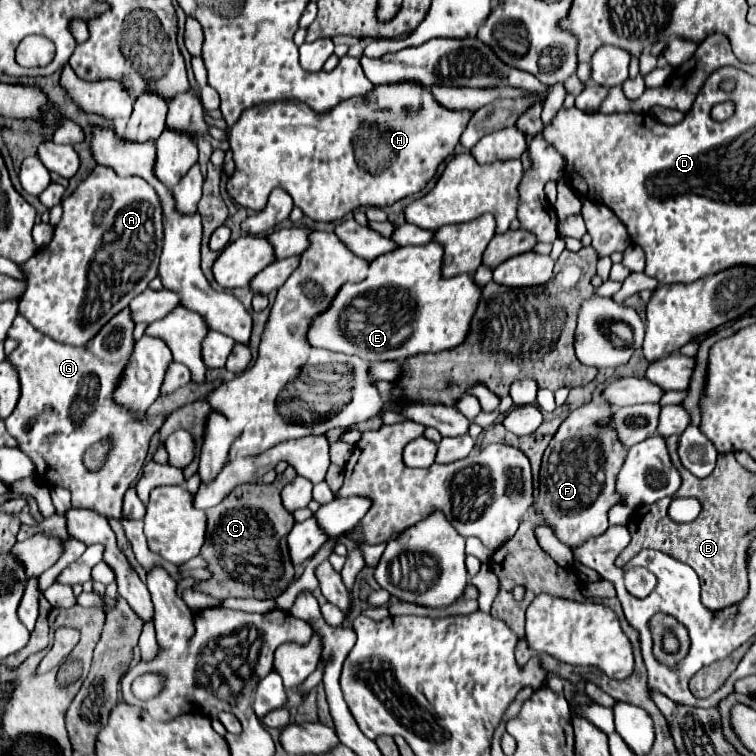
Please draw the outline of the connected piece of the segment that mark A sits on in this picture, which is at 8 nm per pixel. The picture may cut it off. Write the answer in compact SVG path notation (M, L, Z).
M95 167L91 171L91 175L71 193L63 199L63 217L59 221L59 225L55 227L55 233L53 233L53 239L47 247L39 249L31 259L27 259L27 263L21 263L19 269L25 273L27 277L27 291L25 295L19 299L19 315L23 315L37 331L43 331L45 335L49 335L51 339L55 339L57 343L67 343L67 345L73 345L73 347L83 347L85 343L91 341L91 337L95 337L103 325L109 323L109 319L113 315L117 315L121 309L125 309L129 305L129 301L139 295L141 291L147 289L147 283L157 275L157 265L159 265L159 255L161 255L161 247L163 247L163 221L161 221L161 203L159 203L159 195L155 195L155 189L145 181L145 179L139 179L135 175L131 177L121 177L121 175L115 175L115 171L111 171L111 167Z

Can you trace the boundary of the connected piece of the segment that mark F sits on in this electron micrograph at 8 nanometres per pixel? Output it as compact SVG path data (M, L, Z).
M591 401L571 411L543 453L539 469L539 497L531 509L539 509L555 537L571 549L583 545L583 541L591 537L603 535L609 527L607 511L611 505L619 503L615 475L627 449L617 441L615 431L599 429L595 425L597 421L609 419L611 413L613 409L605 401Z

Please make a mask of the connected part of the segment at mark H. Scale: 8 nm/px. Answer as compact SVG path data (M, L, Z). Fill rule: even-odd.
M401 83L401 85L383 85L383 87L377 87L371 97L353 97L353 99L347 99L339 105L335 105L335 111L325 111L325 113L317 113L317 111L311 111L311 107L307 107L307 103L301 103L297 99L289 99L289 101L275 101L275 103L263 103L263 105L255 105L255 107L249 107L247 111L243 111L243 115L239 117L239 123L235 123L233 127L227 127L227 141L231 145L233 152L233 160L235 162L235 173L233 177L229 179L227 183L227 193L235 199L235 203L239 203L241 207L245 209L253 209L253 211L261 211L265 205L267 205L267 197L271 193L273 187L281 187L285 189L295 205L311 219L315 221L341 221L343 217L347 217L353 209L359 209L359 207L385 207L385 205L393 205L397 199L405 197L405 195L411 195L411 193L417 193L421 191L429 179L435 175L437 167L445 161L447 155L453 153L455 145L459 143L459 137L463 133L463 123L467 127L469 123L469 117L471 113L469 111L449 111L449 109L443 109L441 105L435 103L433 95L425 89L425 87L419 87L419 85L413 85L413 83ZM355 139L357 143L357 161L355 163L355 149L351 153L351 141Z

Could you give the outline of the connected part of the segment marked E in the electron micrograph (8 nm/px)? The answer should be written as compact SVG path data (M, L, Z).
M411 223L397 227L391 235L397 249L383 253L375 261L371 261L367 279L363 279L361 283L345 283L339 289L339 295L335 295L335 299L331 301L331 307L327 307L323 315L315 315L315 319L311 319L307 329L307 343L337 353L359 355L367 361L401 361L419 353L439 353L457 347L469 331L469 321L475 313L481 289L473 283L471 275L441 279L443 247L439 243L433 243L431 237L433 231L421 229Z

